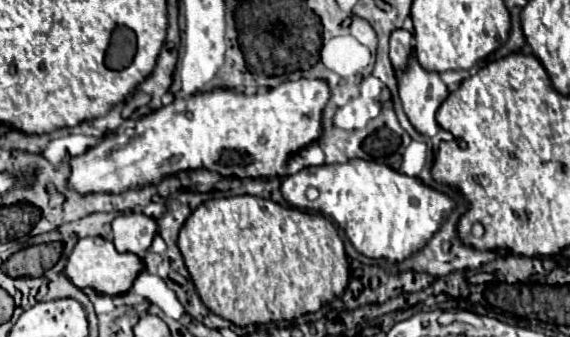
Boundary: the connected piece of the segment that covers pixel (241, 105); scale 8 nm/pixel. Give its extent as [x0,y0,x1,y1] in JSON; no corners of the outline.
[68,80,330,194]

